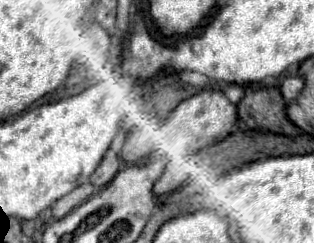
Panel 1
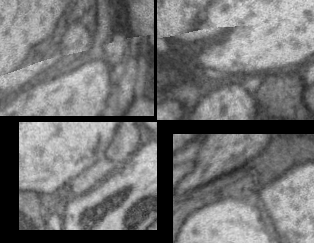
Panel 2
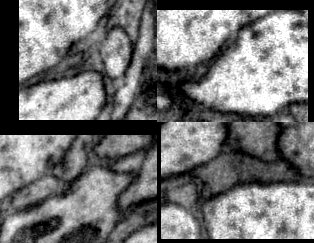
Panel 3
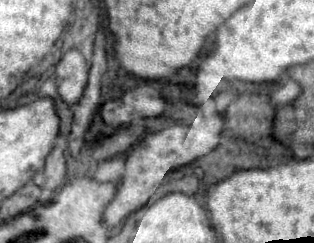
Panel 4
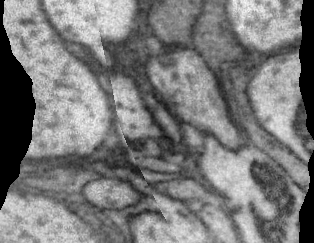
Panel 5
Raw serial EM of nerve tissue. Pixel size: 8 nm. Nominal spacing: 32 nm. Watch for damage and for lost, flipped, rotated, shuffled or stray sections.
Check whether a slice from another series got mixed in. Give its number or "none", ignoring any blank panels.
none

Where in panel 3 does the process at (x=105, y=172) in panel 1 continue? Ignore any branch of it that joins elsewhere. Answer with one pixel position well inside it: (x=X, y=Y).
(x=75, y=160)

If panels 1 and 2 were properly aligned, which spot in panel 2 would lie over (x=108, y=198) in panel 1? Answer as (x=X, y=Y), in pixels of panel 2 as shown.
(x=131, y=174)

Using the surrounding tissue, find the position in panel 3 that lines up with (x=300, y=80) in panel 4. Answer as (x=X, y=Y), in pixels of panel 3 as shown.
(x=295, y=119)

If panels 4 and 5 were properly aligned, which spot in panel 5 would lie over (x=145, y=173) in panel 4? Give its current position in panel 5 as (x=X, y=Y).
(x=194, y=100)

